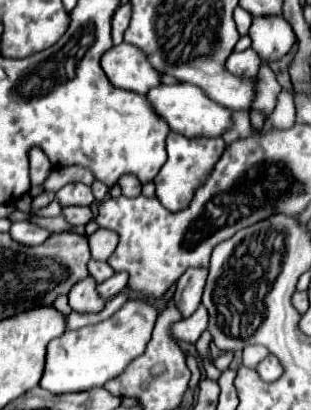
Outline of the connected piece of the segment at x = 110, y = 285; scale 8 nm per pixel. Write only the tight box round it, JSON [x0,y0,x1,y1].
[98,272,128,300]

